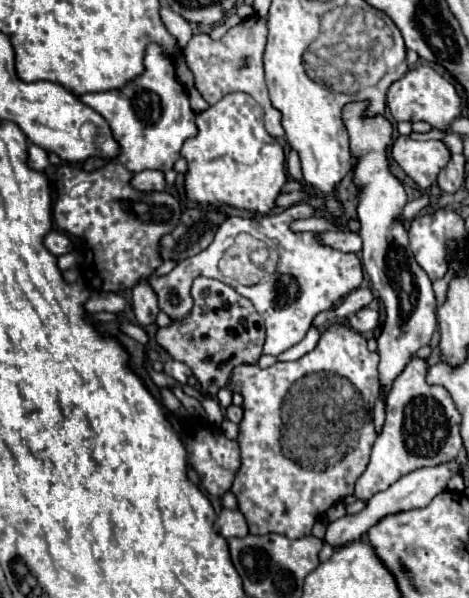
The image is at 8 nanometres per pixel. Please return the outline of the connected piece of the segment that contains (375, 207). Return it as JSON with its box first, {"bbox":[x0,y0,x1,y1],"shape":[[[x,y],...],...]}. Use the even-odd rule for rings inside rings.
{"bbox":[344,102,436,400],"shape":[[[362,102],[348,104],[344,108],[344,122],[350,132],[352,154],[358,158],[354,182],[362,188],[358,196],[358,220],[362,224],[358,234],[364,242],[362,266],[370,276],[374,292],[386,306],[386,322],[378,336],[378,374],[386,400],[394,378],[422,346],[430,344],[430,338],[436,332],[436,296],[430,278],[414,260],[408,244],[408,232],[396,220],[406,204],[406,192],[400,180],[388,170],[386,146],[392,136],[392,126],[386,118],[362,118],[364,106],[366,104]]]}

